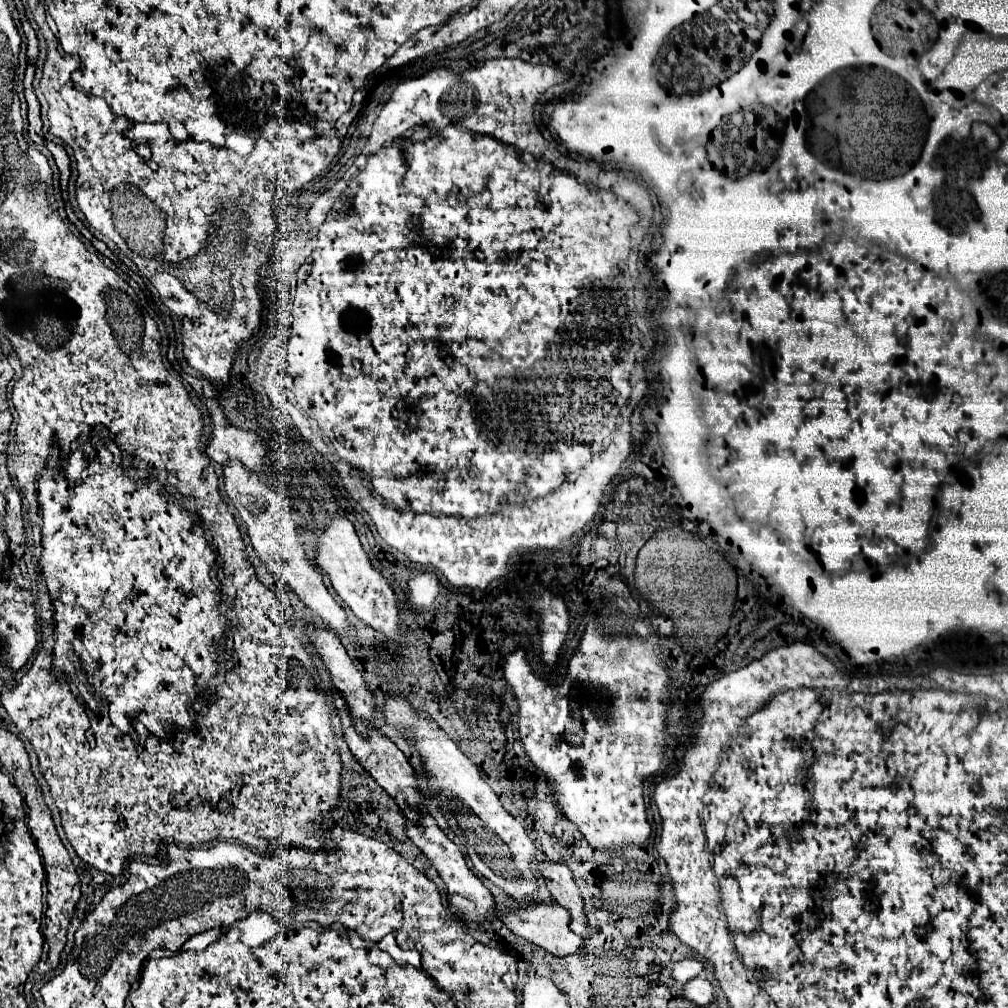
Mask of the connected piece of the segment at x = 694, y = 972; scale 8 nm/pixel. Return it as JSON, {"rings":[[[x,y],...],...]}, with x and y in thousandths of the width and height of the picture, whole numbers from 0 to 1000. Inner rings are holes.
{"rings":[[[678,951],[674,955],[668,957],[668,971],[672,971],[674,975],[682,975],[684,971],[689,971],[693,967],[699,967],[701,965],[701,957],[697,953],[691,953],[691,951]]]}

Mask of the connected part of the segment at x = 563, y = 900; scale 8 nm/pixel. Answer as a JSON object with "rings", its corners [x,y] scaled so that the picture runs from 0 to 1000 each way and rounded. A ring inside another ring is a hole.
{"rings":[[[537,856],[537,868],[543,872],[543,880],[551,894],[566,906],[566,922],[576,930],[586,930],[586,920],[580,916],[580,896],[574,878],[563,858],[557,856]]]}

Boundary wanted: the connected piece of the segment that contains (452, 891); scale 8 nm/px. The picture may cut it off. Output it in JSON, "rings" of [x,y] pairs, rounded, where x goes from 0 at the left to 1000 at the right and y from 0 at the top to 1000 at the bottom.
{"rings":[[[422,807],[416,818],[404,816],[404,828],[406,832],[426,850],[426,854],[430,856],[430,860],[436,864],[436,868],[439,870],[441,878],[443,878],[443,888],[445,888],[445,900],[447,904],[451,904],[453,908],[457,908],[459,912],[465,912],[467,916],[473,916],[473,910],[485,910],[493,906],[493,898],[491,898],[491,890],[487,888],[487,884],[479,878],[479,874],[463,860],[461,850],[457,846],[457,842],[436,822],[434,814]]]}

